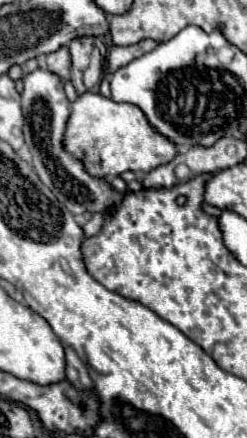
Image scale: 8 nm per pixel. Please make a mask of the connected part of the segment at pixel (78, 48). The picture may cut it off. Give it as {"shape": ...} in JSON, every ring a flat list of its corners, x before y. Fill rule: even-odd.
{"shape":[[76,37,68,43,70,47,70,57,72,57,72,85,76,87,76,93,82,95,86,91,98,91,98,85,94,85,92,89,84,87,84,71,90,65,90,55,92,55,92,45,98,45,100,51,104,51,102,41,98,37]]}

